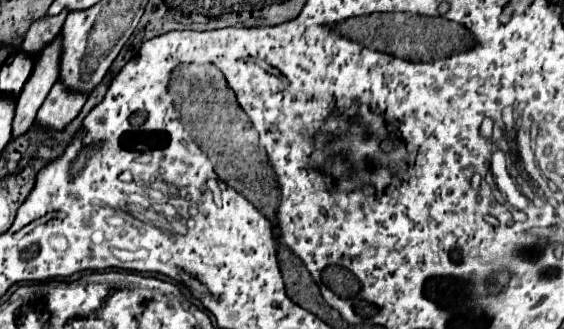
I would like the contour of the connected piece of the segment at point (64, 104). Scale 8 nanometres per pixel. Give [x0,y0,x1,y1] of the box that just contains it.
[38,80,84,130]

